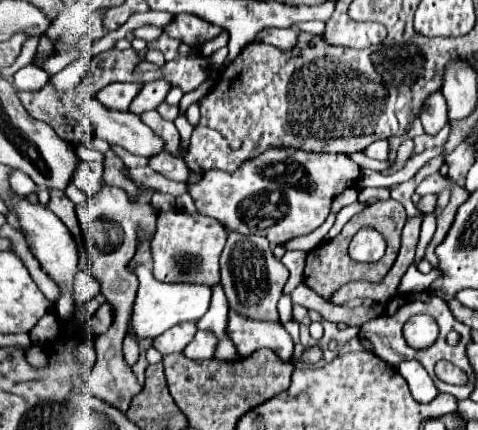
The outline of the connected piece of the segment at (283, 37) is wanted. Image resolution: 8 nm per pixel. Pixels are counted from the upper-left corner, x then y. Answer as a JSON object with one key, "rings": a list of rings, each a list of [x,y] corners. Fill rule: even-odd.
{"rings":[[[267,27],[263,31],[257,33],[255,41],[259,43],[265,43],[265,45],[273,45],[281,51],[291,51],[295,49],[297,45],[297,37],[299,37],[299,31],[297,29],[273,29],[273,27]]]}

